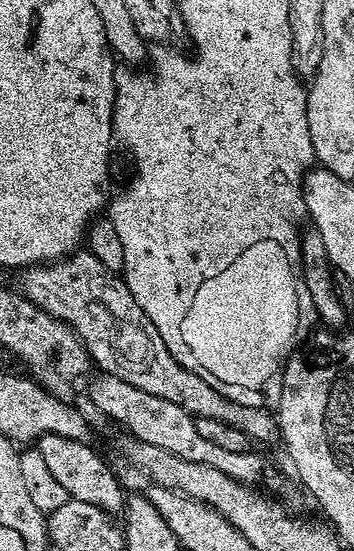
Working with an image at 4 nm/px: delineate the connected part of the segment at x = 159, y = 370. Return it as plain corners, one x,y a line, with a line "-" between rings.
75,251
69,257
60,261
51,261
41,265
31,265
21,270
22,285
20,291
36,307
40,307
48,315
70,325
74,334
84,343
84,347
90,353
91,362
99,365
102,373
112,375
116,379
124,379
124,383
132,383
132,387
140,387
140,391
148,391
148,395
160,395
160,399
168,399
168,403
176,403
176,407
184,407
191,417
203,417
204,419
216,419
228,423
232,428
244,431
251,442
262,445
270,445
279,440
280,432
273,412
264,409
249,409
238,405
234,401
227,401
224,395
220,395
208,383
204,383
198,375
192,375
192,371
186,368
173,357
152,319
136,303
132,291
126,285
125,280
111,266
100,263
100,259
93,251

